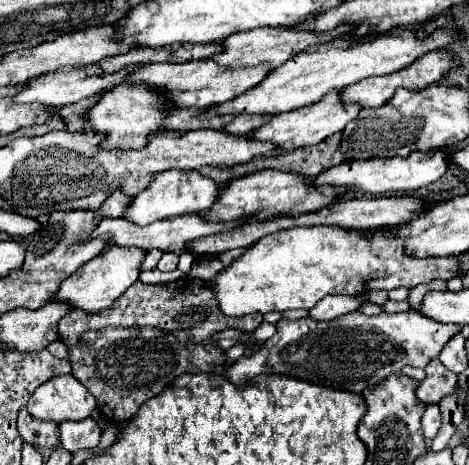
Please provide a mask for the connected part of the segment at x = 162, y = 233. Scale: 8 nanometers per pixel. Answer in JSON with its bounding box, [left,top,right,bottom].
[91,213,243,255]

